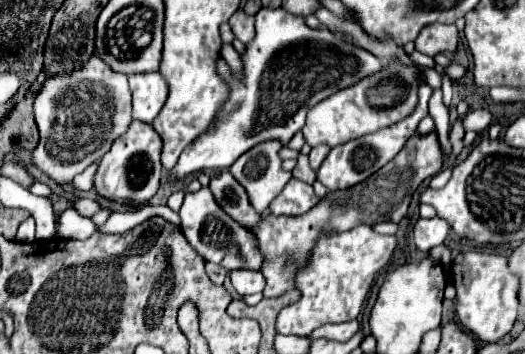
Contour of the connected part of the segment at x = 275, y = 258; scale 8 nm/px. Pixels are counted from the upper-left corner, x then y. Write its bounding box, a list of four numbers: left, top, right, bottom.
[254,131,442,297]

